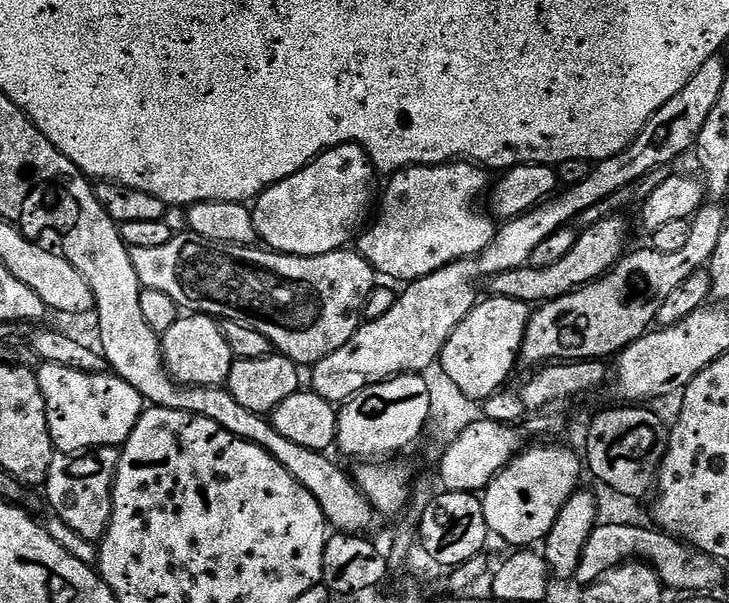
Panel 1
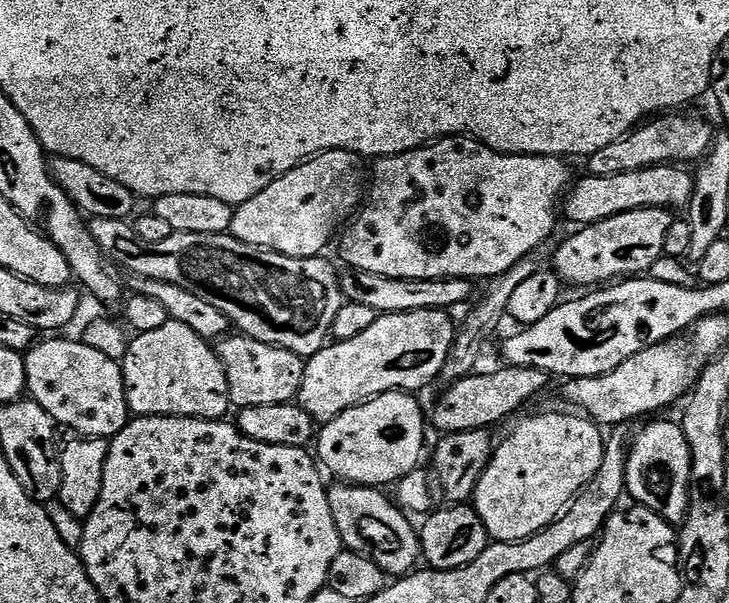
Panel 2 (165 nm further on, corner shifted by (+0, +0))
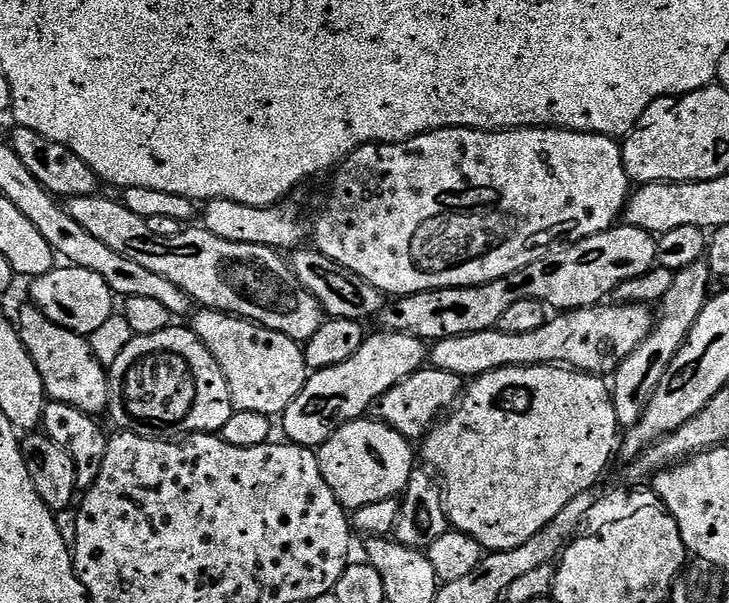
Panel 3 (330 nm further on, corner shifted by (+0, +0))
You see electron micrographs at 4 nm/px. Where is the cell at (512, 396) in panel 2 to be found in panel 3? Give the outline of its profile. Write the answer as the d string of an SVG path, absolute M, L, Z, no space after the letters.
M423 366L380 396L378 419L386 426L398 430L398 434L402 434L402 438L409 442L420 442L432 431L437 421L459 401L461 395L462 378L458 374Z

